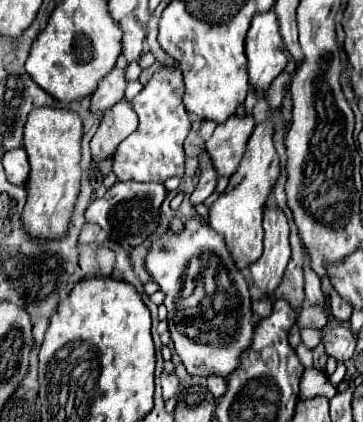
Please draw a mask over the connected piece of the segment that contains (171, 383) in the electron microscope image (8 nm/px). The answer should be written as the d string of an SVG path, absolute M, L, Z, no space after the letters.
M163 372L161 374L161 386L163 386L163 400L169 400L169 398L173 398L175 394L177 394L177 390L179 390L179 380L177 380L177 376L171 372Z

